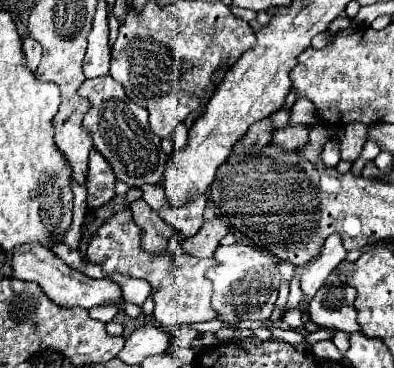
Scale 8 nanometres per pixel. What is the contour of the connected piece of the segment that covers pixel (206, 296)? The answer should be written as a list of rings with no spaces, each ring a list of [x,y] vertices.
[[[117,212],[117,216],[113,216],[113,220],[109,220],[109,224],[105,224],[105,228],[97,232],[97,236],[93,236],[93,240],[87,246],[87,260],[99,264],[107,274],[119,272],[131,278],[143,278],[153,288],[157,288],[155,318],[165,326],[181,326],[217,318],[217,312],[213,312],[211,308],[211,284],[209,280],[205,280],[205,272],[213,266],[213,260],[193,260],[193,256],[183,254],[179,268],[171,272],[167,252],[153,256],[141,250],[141,228],[133,224],[131,212]]]

